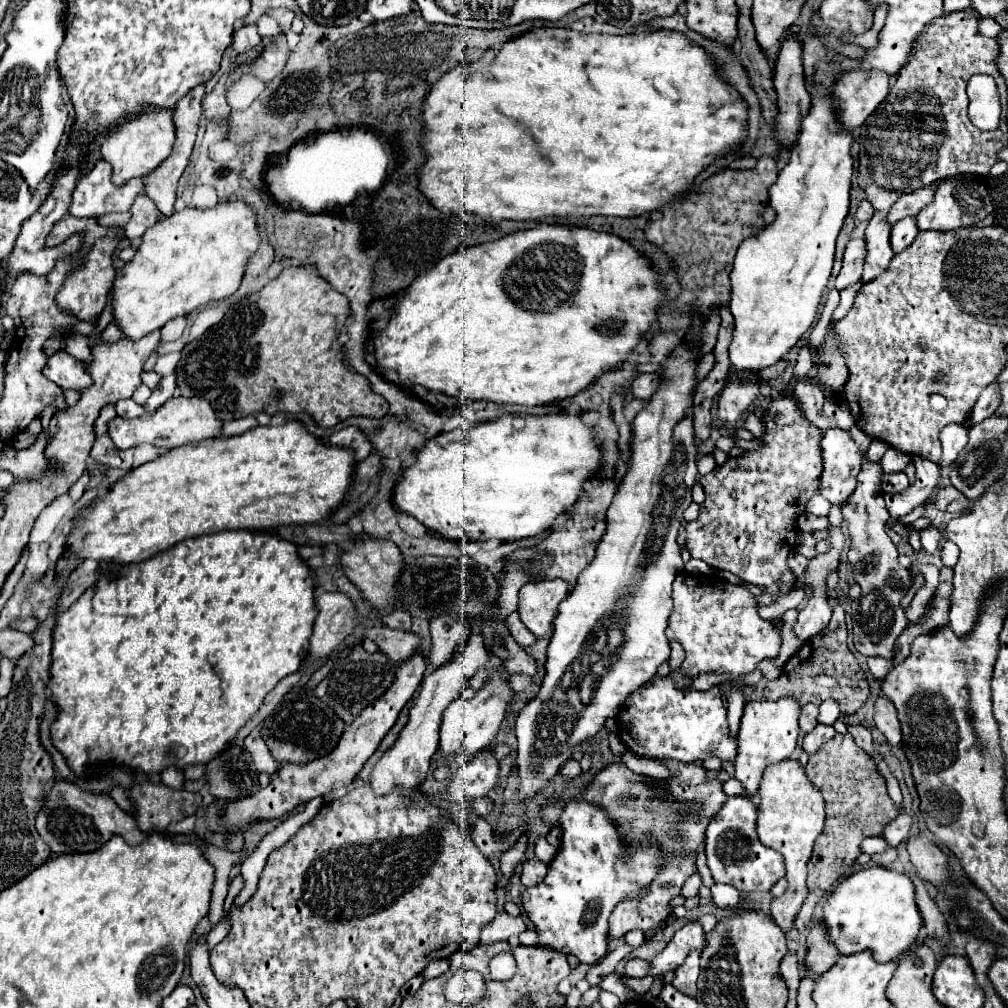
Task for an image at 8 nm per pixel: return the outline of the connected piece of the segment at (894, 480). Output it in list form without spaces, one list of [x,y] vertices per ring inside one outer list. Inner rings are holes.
[[[882,472],[882,490],[884,492],[902,492],[908,488],[908,476],[904,472]]]

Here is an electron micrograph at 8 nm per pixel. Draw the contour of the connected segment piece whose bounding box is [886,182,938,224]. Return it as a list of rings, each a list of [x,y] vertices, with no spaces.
[[[934,182],[932,186],[926,186],[926,188],[922,188],[922,190],[916,190],[916,192],[910,192],[910,194],[900,196],[900,198],[892,204],[892,208],[888,210],[888,216],[886,216],[888,224],[896,224],[898,220],[902,220],[902,218],[906,218],[906,216],[914,216],[914,212],[920,212],[920,208],[922,208],[928,200],[932,200],[932,188],[936,188],[936,184],[938,184],[938,182]]]

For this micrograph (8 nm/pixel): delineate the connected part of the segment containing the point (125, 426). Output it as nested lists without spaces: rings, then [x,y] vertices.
[[[172,398],[164,408],[158,408],[156,414],[152,416],[142,416],[134,420],[124,420],[124,418],[114,418],[108,424],[108,434],[116,448],[126,450],[134,448],[140,444],[152,444],[162,450],[172,450],[176,446],[188,444],[188,442],[198,442],[206,438],[218,438],[222,432],[222,422],[216,418],[214,410],[210,408],[208,400],[204,398]]]

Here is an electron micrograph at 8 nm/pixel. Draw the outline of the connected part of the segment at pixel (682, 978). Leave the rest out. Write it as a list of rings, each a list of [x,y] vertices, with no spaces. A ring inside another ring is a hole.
[[[692,950],[688,958],[684,960],[684,964],[676,968],[676,976],[672,980],[672,986],[690,998],[696,996],[696,980],[698,980],[698,970],[700,970],[698,962],[700,962],[700,950]]]

